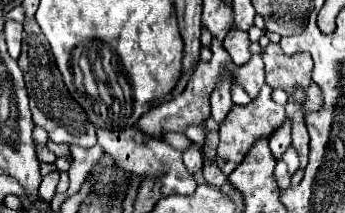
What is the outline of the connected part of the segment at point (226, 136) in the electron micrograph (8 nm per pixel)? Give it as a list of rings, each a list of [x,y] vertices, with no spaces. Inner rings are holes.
[[[268,85],[262,87],[262,91],[258,93],[256,99],[252,99],[248,105],[238,107],[234,105],[228,113],[228,117],[220,123],[220,143],[218,143],[218,155],[216,155],[216,163],[222,169],[224,175],[230,175],[246,157],[246,153],[252,149],[252,145],[258,139],[268,139],[278,127],[282,127],[282,123],[286,121],[284,115],[284,107],[272,101],[272,89]]]

